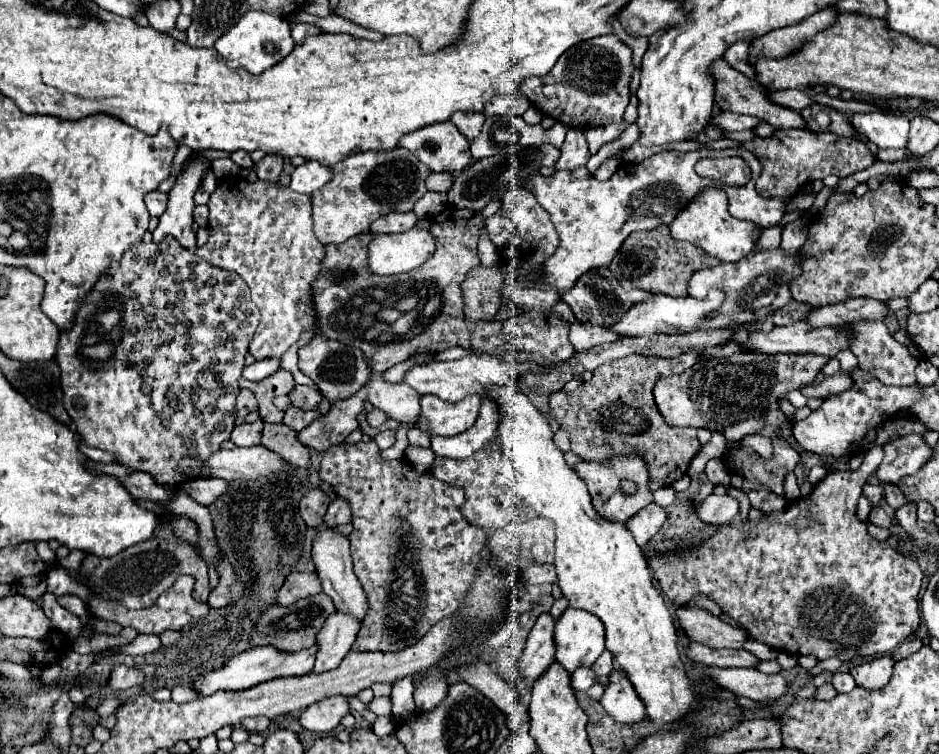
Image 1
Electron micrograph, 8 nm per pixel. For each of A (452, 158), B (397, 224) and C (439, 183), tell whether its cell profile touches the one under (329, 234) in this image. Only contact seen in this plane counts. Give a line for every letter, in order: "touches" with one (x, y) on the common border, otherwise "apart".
A: touches (416, 157)
B: touches (387, 214)
C: touches (425, 181)

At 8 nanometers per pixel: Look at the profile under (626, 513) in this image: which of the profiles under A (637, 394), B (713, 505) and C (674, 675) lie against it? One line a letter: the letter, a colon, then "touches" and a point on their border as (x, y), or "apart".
A: touches (624, 454)
B: apart
C: touches (591, 501)

